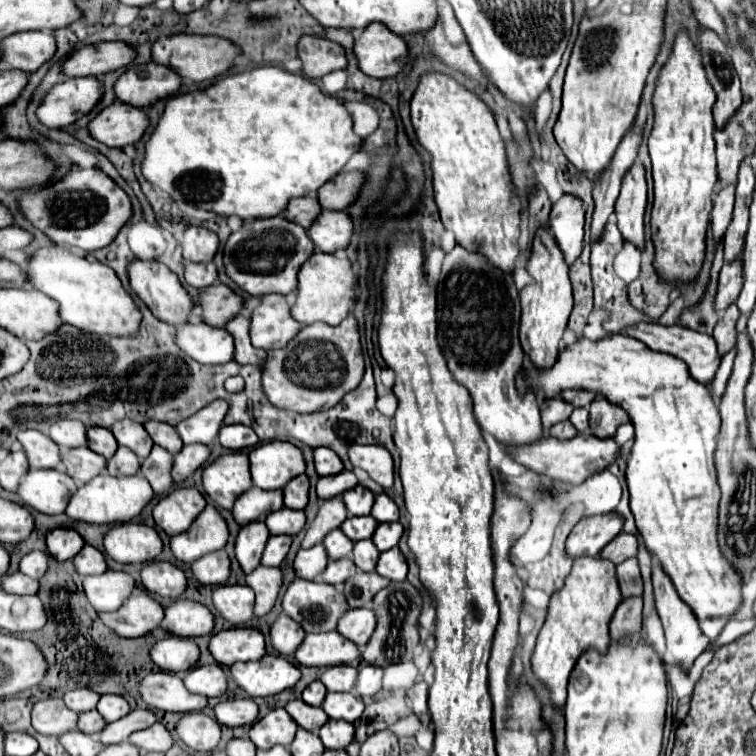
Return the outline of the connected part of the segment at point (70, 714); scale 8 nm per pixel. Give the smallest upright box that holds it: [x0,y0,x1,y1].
[32,697,78,737]

